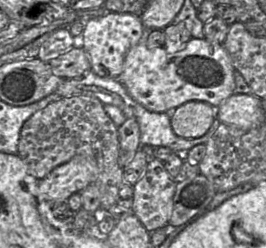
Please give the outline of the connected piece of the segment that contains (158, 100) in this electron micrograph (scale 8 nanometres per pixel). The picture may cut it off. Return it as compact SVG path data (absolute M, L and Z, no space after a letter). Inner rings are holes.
M190 38L181 50L174 53L167 52L163 46L148 48L145 43L139 42L126 54L123 70L117 79L135 101L149 111L162 113L189 101L202 101L217 107L234 94L235 72L223 44L210 43L204 38Z

